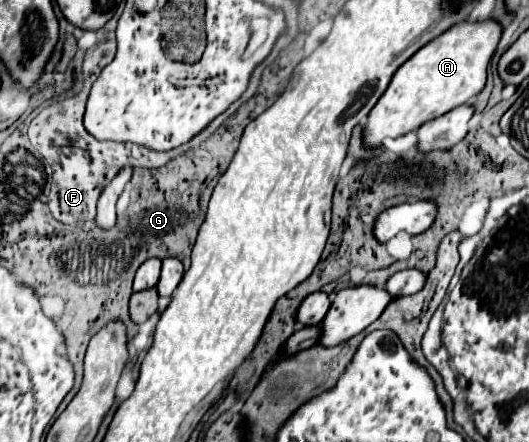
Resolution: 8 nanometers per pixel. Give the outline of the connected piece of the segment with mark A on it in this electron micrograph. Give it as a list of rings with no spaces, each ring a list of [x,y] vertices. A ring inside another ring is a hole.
[[[494,19],[462,21],[460,25],[448,29],[448,33],[442,33],[440,37],[436,37],[436,41],[430,41],[428,45],[424,45],[424,49],[420,49],[420,53],[416,53],[416,57],[410,57],[398,69],[398,73],[396,73],[396,77],[392,77],[386,93],[376,103],[376,109],[370,111],[368,125],[364,131],[364,145],[366,147],[380,147],[386,137],[394,137],[394,139],[402,137],[402,135],[418,129],[426,121],[436,119],[436,117],[448,113],[450,109],[456,109],[458,105],[468,103],[486,85],[488,63],[490,63],[490,59],[498,47],[500,37],[502,37],[502,25]]]

